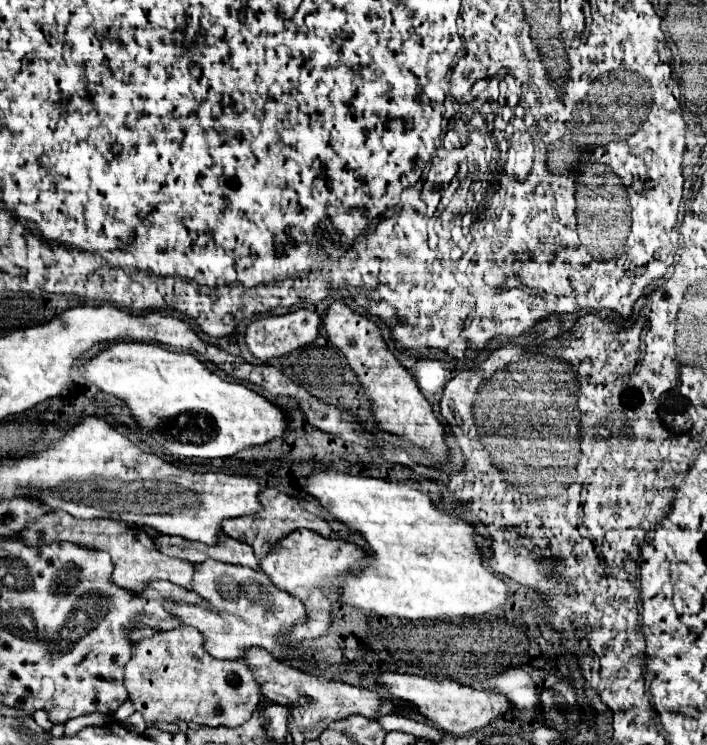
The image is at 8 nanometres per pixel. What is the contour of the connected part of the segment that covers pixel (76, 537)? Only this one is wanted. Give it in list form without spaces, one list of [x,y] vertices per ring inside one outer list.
[[[49,510],[41,520],[29,522],[21,536],[25,538],[27,544],[41,544],[41,542],[51,542],[51,540],[69,540],[69,542],[77,542],[77,544],[87,546],[87,548],[107,550],[111,554],[113,564],[115,564],[113,582],[117,586],[129,588],[131,592],[143,592],[145,586],[153,580],[169,580],[177,586],[189,588],[193,574],[195,574],[195,566],[191,562],[165,556],[159,550],[153,536],[149,536],[143,528],[129,526],[121,520],[107,520],[107,518],[77,520],[77,518],[69,516],[67,512]]]

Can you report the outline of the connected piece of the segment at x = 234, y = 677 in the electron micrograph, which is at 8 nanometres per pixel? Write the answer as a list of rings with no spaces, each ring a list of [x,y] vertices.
[[[181,626],[169,632],[157,632],[153,638],[145,638],[135,642],[131,660],[127,664],[127,676],[125,676],[125,688],[129,692],[129,698],[135,702],[135,708],[143,712],[143,718],[153,722],[171,722],[177,724],[179,720],[185,722],[199,722],[205,726],[241,726],[245,724],[255,708],[263,702],[261,684],[255,680],[253,670],[245,662],[221,662],[205,650],[205,642],[201,638],[201,632],[191,626]]]

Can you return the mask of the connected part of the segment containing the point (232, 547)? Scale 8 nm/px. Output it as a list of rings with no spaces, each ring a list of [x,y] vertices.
[[[225,538],[221,540],[221,544],[217,544],[217,548],[225,548],[227,552],[227,562],[229,564],[239,564],[239,566],[251,566],[251,568],[261,568],[255,554],[253,554],[253,548],[247,546],[245,542],[239,542],[239,540],[233,540],[233,538]]]

